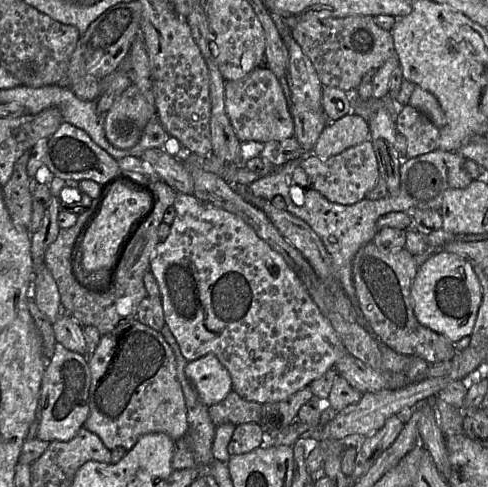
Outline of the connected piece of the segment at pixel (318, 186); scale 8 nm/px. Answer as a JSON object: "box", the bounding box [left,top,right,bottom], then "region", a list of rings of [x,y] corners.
{"box":[301,139,380,205],"region":[[[369,139],[327,159],[321,159],[314,154],[301,158],[301,167],[311,186],[333,203],[352,205],[363,200],[380,178],[375,152]]]}

